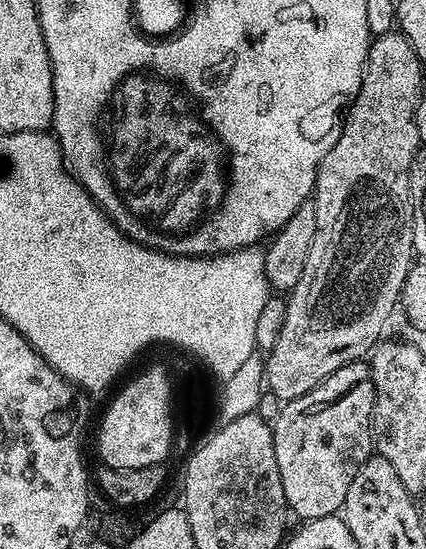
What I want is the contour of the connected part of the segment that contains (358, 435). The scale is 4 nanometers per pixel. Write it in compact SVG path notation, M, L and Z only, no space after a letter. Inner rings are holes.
M359 359L335 370L335 374L319 382L315 390L288 401L282 407L285 409L278 414L277 420L272 421L275 462L279 466L285 502L294 517L301 516L302 521L318 520L342 511L349 480L357 471L357 465L369 459L375 452L372 426L374 406L375 390L371 368L364 359Z

